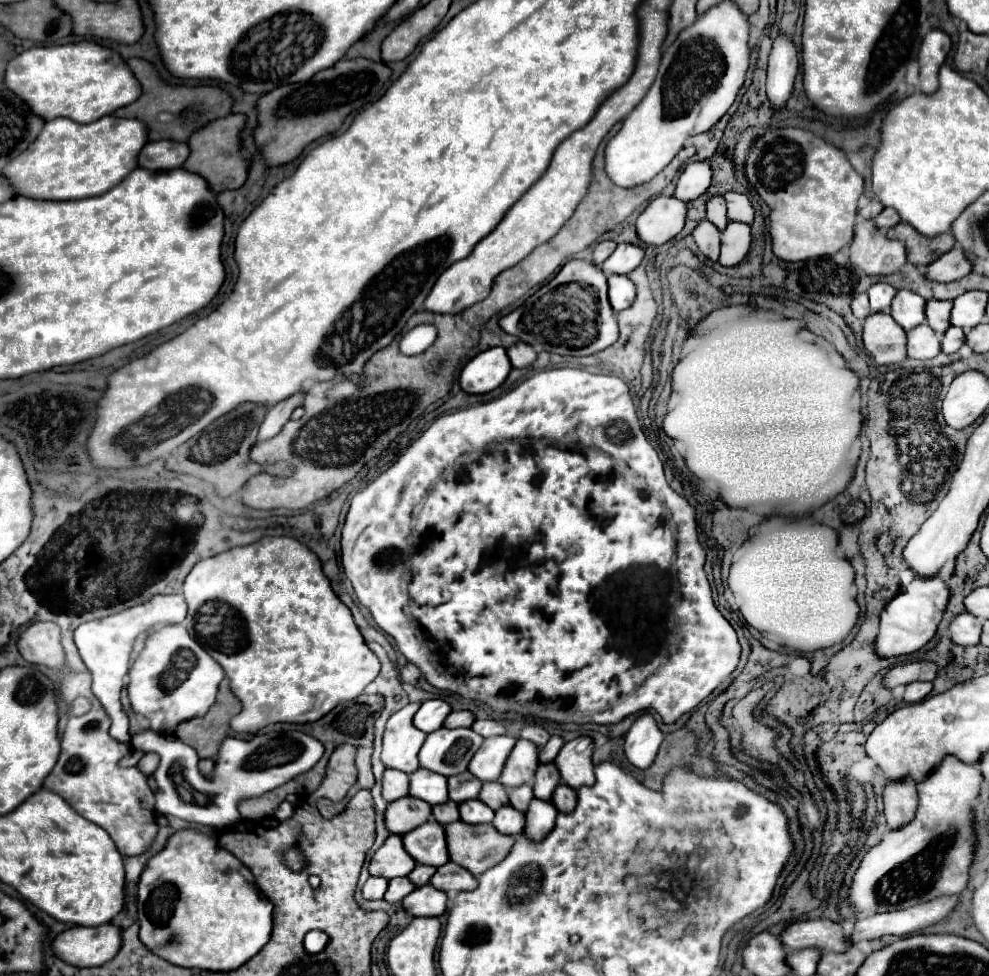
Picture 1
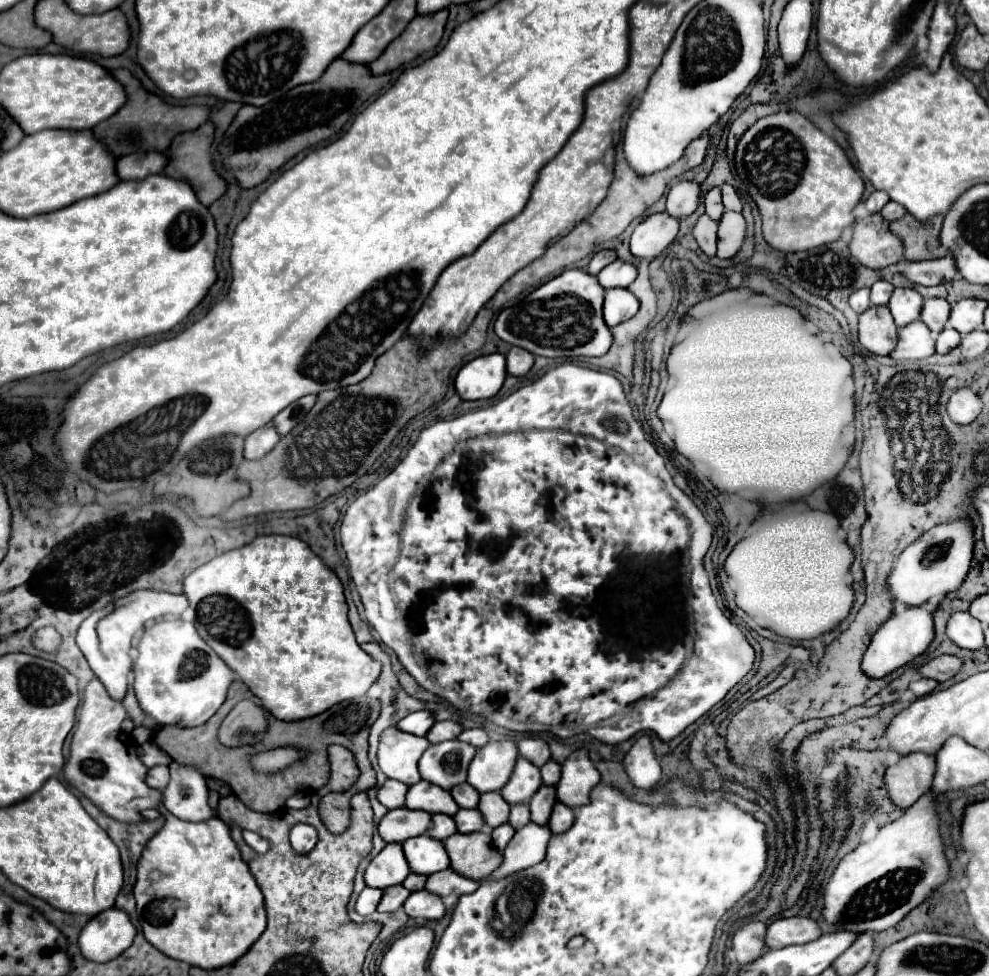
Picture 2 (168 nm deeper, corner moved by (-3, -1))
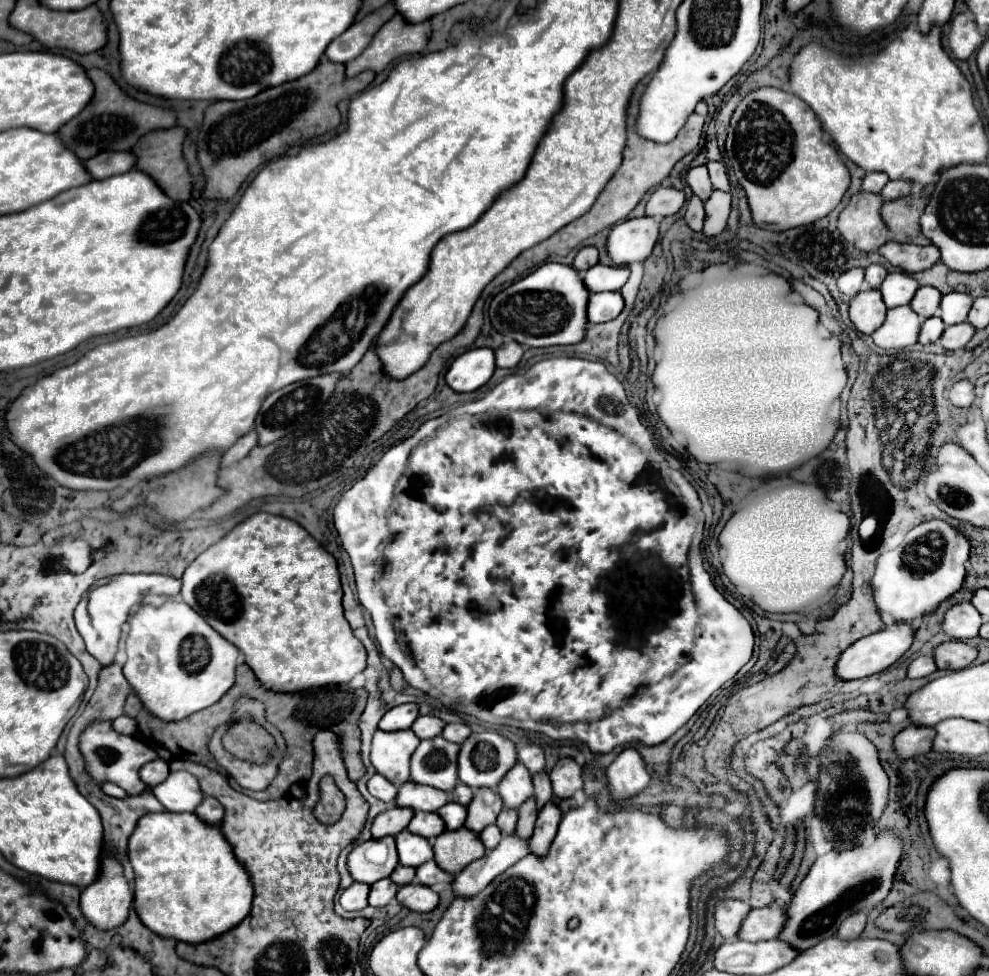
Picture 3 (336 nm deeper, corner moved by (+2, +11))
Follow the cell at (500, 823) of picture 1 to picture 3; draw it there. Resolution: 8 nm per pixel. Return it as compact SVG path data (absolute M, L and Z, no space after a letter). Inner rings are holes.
M489 825L489 827L483 829L483 833L479 835L479 839L483 841L485 849L491 851L491 849L495 849L495 847L499 845L499 841L501 841L501 831L499 831L497 825Z

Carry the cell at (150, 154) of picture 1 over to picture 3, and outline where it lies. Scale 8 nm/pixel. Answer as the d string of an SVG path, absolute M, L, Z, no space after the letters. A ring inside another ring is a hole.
M129 151L99 153L97 157L91 157L89 161L85 161L85 169L89 169L89 175L95 181L121 175L133 167L135 167L135 155Z

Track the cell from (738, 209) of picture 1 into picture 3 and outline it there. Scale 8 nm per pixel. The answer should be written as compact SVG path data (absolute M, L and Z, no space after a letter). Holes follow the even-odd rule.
M709 161L707 163L707 169L709 169L709 177L711 177L713 187L715 189L721 189L721 191L729 191L729 179L727 179L727 173L725 173L723 163Z

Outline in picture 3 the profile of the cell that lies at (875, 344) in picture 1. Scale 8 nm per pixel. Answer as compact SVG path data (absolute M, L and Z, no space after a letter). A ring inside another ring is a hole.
M865 289L859 291L849 305L849 315L853 325L861 331L871 335L875 329L879 329L885 321L885 303L877 289Z

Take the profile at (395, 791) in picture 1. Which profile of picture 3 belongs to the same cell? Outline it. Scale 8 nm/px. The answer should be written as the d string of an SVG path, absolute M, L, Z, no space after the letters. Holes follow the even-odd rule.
M375 773L375 775L369 779L367 789L369 789L369 793L371 793L373 797L377 797L377 799L389 803L389 805L391 805L391 801L395 801L395 795L397 795L397 789L395 789L383 775L379 775L379 773Z

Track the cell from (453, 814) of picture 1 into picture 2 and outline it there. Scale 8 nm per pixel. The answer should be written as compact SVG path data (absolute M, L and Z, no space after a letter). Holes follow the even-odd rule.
M444 813L432 815L432 825L428 829L430 837L444 841L446 837L450 837L454 833L456 833L456 825L454 825L454 819L450 815L444 815Z

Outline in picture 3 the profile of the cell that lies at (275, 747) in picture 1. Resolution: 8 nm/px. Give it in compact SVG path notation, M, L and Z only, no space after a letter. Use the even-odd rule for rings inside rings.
M173 771L161 785L153 787L153 793L167 811L175 813L195 811L195 807L203 801L199 781L187 771Z

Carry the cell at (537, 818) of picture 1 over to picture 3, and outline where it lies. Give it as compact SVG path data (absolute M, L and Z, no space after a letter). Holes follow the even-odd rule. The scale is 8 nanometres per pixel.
M515 833L501 839L501 843L487 851L481 859L467 865L453 879L453 895L455 897L475 897L485 885L489 885L497 875L515 865L519 859L529 855L529 841L519 839Z

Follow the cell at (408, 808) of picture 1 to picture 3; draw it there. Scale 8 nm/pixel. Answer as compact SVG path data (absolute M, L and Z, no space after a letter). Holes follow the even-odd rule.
M391 807L383 813L379 813L373 821L373 827L371 827L373 839L381 839L381 837L387 837L387 835L401 833L409 825L411 817L413 817L413 811L403 809L403 807Z

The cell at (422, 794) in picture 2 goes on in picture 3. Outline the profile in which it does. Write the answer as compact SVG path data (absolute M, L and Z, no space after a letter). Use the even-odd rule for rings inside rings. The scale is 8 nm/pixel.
M413 781L401 785L395 799L397 807L409 807L413 811L427 811L427 813L441 809L445 803L447 803L447 795L443 791Z

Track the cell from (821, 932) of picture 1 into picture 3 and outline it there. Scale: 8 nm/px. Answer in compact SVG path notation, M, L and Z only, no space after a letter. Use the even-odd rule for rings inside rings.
M781 907L751 909L751 913L741 923L741 931L737 933L737 939L751 943L775 939L783 925L785 925L785 911Z

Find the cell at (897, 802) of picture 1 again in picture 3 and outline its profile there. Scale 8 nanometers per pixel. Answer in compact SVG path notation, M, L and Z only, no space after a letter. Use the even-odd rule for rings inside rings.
M909 725L895 737L895 751L901 759L925 755L935 739L933 727L921 727L921 725Z

